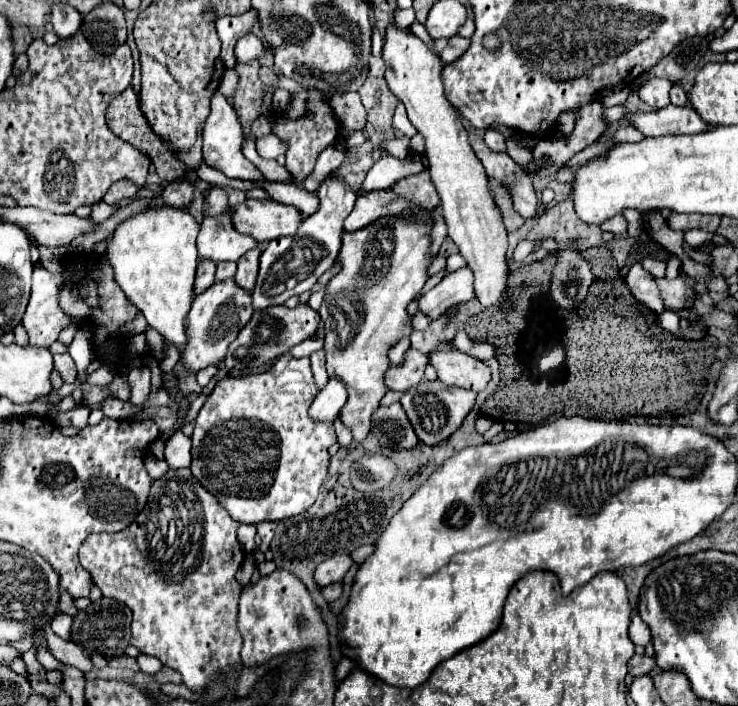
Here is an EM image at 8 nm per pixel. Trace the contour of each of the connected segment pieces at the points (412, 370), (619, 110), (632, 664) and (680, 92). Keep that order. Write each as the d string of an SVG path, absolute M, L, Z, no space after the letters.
M408 348L402 364L388 368L386 386L390 390L406 392L410 386L416 386L416 382L422 382L426 366L428 366L428 356L414 348Z
M616 105L613 107L606 108L606 110L604 111L604 118L606 118L607 122L613 123L626 117L628 113L628 109L624 108L623 106Z
M634 656L630 662L628 662L628 672L636 678L636 676L644 676L644 674L656 674L658 666L656 666L656 660L654 658L648 658L648 656Z
M674 84L672 90L670 90L670 102L672 102L674 106L684 106L686 100L688 100L686 90L684 90L680 84Z

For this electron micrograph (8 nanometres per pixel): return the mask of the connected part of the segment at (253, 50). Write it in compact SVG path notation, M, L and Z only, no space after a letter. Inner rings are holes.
M248 34L244 38L240 38L236 42L236 48L234 48L234 54L236 54L236 64L242 64L242 62L250 62L250 60L258 60L262 54L264 54L266 46L264 42L254 36L254 34Z

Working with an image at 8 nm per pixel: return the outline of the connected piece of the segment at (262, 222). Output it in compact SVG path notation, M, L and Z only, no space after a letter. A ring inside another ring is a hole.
M246 198L240 206L232 208L232 222L238 232L252 236L256 242L270 242L298 232L304 216L274 200L250 200Z

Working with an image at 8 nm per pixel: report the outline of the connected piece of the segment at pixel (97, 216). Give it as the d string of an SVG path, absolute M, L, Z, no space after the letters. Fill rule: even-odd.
M98 202L98 204L92 206L90 218L96 220L96 222L104 222L104 220L108 220L116 210L118 210L118 206L110 206L110 204L106 204L106 202Z

